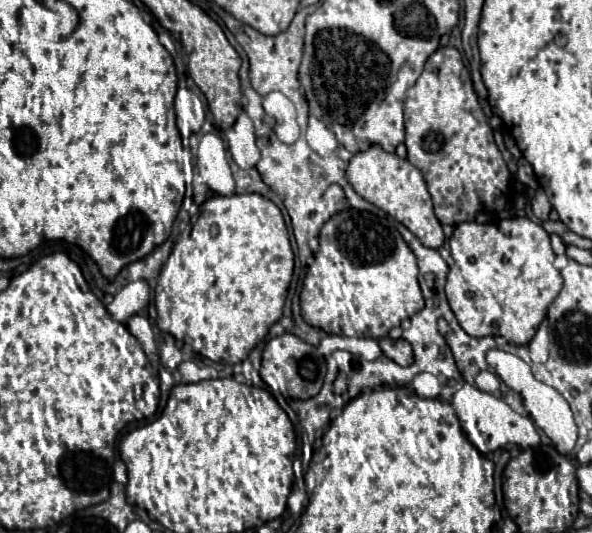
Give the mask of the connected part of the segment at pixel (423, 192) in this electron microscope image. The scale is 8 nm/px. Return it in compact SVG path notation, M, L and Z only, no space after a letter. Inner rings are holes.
M379 145L369 147L365 153L355 153L347 165L347 181L365 201L389 213L393 219L403 223L425 247L439 249L445 241L439 219L433 213L431 195L427 191L421 171L407 159L399 159L395 153L383 151Z

